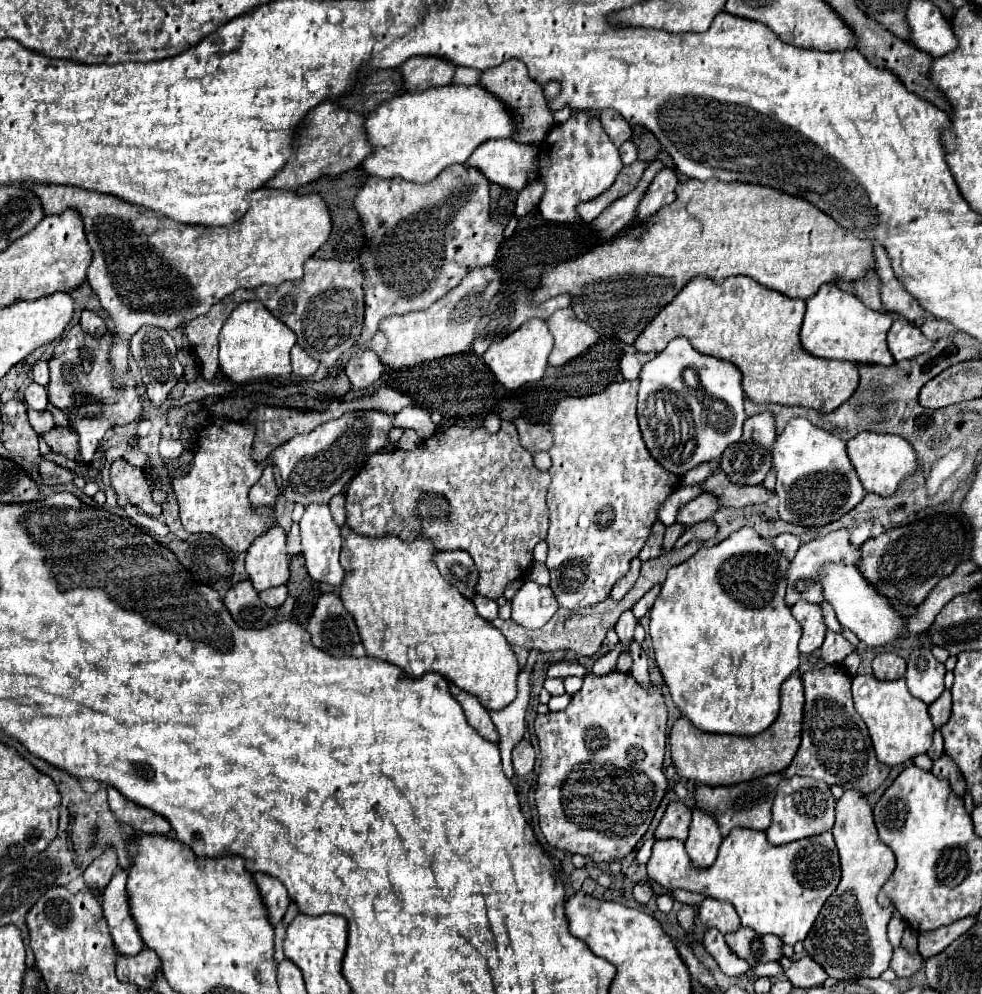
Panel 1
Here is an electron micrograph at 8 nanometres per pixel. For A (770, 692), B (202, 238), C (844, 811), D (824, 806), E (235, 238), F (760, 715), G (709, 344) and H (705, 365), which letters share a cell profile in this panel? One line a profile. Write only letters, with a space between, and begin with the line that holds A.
A F
B E
C
D
G
H

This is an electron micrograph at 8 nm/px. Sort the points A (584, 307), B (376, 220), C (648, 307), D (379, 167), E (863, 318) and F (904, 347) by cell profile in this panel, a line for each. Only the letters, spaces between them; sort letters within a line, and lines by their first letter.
A C
B
D
E
F

